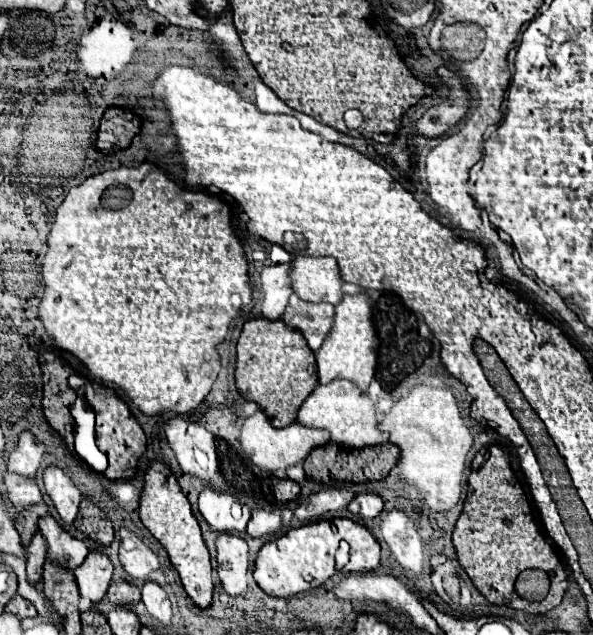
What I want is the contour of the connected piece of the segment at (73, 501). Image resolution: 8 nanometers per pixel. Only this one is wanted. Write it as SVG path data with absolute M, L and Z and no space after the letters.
M51 465L43 473L43 481L45 481L45 491L53 499L61 519L65 523L73 523L77 517L81 493L75 487L75 483L71 481L71 477L65 471L61 471L59 467Z

